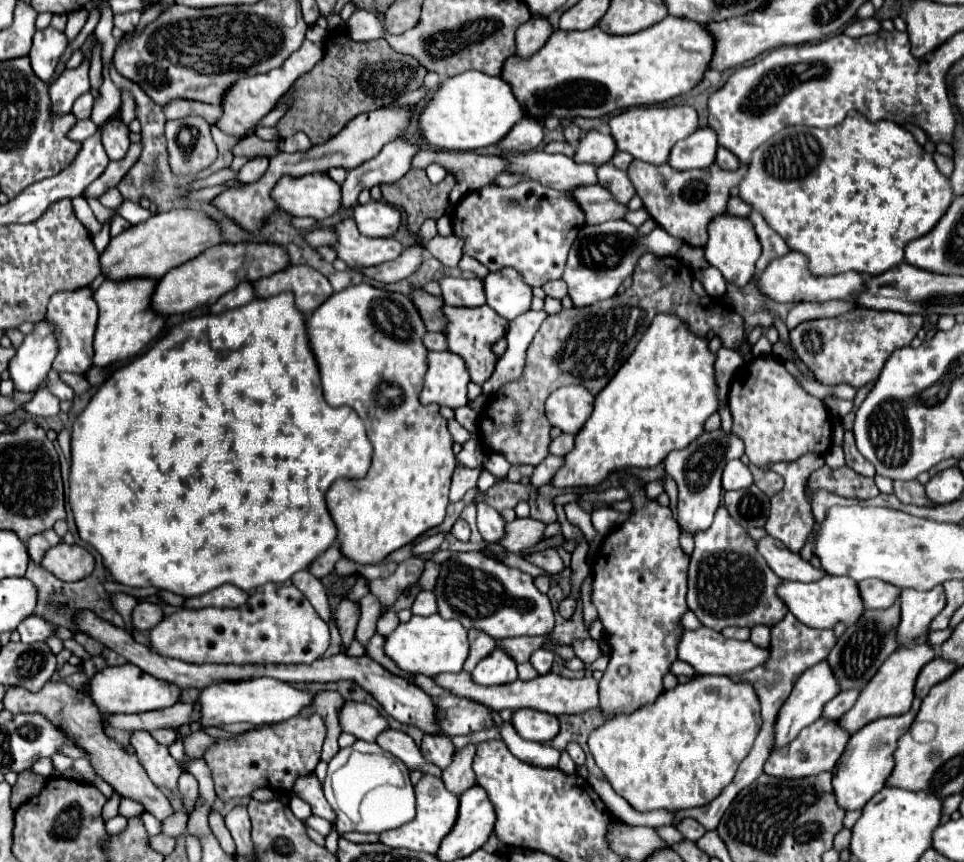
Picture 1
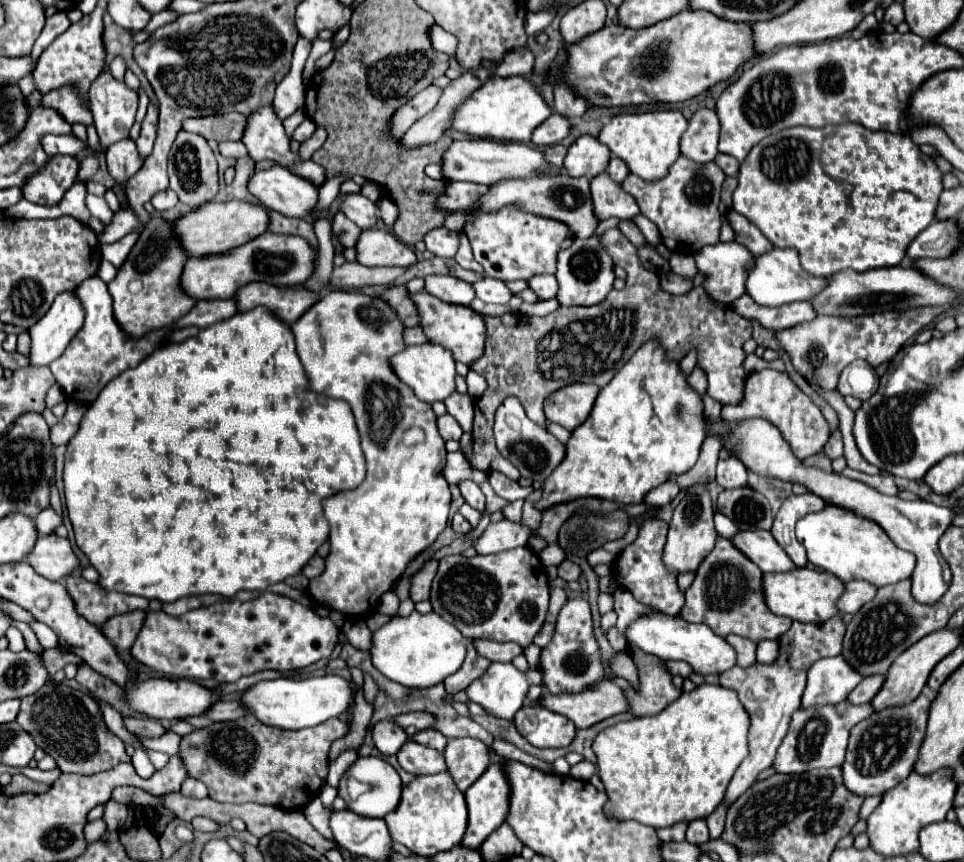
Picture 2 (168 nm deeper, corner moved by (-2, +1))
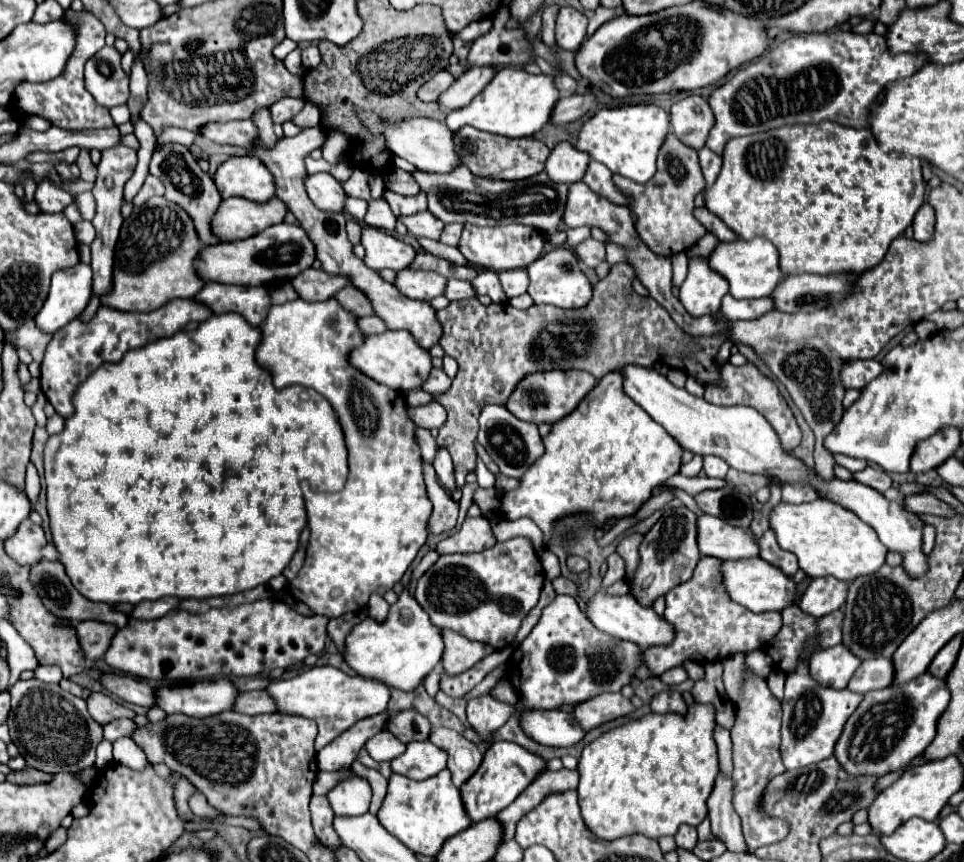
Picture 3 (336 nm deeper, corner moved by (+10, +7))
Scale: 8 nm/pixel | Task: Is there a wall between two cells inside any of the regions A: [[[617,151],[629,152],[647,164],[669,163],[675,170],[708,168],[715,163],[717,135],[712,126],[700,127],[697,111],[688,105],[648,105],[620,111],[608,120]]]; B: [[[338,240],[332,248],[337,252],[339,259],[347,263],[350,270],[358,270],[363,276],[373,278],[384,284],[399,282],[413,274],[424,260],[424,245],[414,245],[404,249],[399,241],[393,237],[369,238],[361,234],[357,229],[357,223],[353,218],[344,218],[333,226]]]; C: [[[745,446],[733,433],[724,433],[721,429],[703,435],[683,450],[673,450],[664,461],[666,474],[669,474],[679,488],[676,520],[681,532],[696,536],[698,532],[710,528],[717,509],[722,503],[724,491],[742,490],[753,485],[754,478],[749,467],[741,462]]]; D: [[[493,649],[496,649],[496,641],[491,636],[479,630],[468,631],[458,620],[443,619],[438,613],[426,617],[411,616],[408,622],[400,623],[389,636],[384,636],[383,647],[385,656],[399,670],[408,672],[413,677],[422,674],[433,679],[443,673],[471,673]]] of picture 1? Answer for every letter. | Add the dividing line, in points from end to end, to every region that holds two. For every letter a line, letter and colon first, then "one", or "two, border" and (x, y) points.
A: two, border (699, 127), (671, 147), (667, 159), (668, 162)
B: two, border (404, 249), (394, 259), (356, 269)
C: two, border (739, 459), (732, 458), (723, 467), (720, 475), (720, 485), (723, 491)
D: two, border (468, 631), (468, 654), (462, 665), (462, 670)

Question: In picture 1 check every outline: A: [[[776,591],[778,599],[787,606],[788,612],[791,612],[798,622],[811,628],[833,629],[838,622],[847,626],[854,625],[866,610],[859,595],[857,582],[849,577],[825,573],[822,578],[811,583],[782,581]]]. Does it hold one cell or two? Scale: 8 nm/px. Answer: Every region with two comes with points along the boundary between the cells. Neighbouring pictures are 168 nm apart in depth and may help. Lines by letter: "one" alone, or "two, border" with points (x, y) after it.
A: one

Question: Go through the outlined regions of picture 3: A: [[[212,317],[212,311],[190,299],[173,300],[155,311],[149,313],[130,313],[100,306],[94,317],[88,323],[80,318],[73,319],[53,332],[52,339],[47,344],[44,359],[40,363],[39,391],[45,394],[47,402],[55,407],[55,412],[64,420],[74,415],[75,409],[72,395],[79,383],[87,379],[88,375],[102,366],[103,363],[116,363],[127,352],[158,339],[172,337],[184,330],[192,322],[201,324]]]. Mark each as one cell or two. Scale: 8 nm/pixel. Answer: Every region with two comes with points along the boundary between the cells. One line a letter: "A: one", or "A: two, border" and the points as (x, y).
A: one

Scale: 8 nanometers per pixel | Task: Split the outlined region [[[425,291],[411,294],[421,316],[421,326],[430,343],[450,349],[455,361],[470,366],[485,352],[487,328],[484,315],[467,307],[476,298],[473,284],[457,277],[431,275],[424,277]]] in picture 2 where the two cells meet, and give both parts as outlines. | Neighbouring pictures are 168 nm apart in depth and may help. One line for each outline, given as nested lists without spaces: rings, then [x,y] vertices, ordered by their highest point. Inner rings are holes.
[[[449,274],[427,276],[424,282],[425,291],[444,303],[468,306],[476,298],[473,284]]]
[[[426,291],[411,294],[421,316],[421,326],[430,343],[441,345],[444,349],[450,349],[455,361],[470,366],[481,359],[485,352],[487,328],[484,315],[463,305],[444,303]]]

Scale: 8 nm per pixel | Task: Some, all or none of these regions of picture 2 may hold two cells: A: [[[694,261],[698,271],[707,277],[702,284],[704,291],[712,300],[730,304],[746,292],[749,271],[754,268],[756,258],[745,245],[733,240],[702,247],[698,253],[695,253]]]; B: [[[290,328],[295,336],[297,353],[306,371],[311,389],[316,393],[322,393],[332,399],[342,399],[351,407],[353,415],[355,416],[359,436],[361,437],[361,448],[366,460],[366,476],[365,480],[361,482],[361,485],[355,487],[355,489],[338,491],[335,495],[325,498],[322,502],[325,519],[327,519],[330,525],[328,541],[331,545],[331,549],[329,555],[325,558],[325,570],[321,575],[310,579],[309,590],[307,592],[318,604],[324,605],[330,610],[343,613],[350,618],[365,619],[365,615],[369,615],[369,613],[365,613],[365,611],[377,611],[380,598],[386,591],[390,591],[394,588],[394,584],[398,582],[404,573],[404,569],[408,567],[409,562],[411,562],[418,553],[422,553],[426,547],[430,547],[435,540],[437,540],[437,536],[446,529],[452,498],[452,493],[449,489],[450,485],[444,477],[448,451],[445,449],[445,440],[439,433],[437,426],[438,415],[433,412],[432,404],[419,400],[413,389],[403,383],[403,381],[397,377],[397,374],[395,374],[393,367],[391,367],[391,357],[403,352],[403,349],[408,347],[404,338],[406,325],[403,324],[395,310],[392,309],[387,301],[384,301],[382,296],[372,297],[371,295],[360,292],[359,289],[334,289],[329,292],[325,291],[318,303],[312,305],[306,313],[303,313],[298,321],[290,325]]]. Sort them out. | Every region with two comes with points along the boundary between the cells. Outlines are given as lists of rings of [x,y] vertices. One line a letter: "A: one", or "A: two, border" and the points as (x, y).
A: one
B: one

